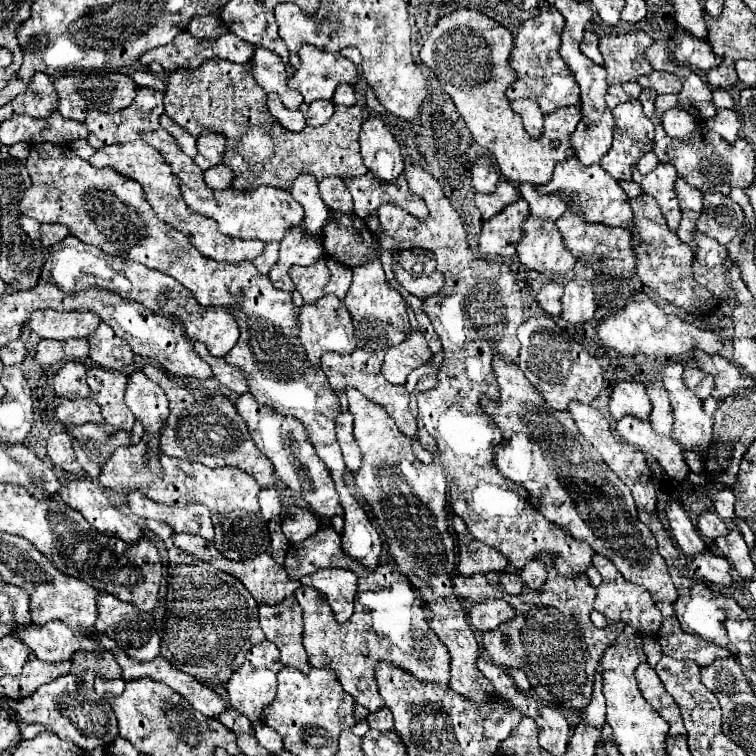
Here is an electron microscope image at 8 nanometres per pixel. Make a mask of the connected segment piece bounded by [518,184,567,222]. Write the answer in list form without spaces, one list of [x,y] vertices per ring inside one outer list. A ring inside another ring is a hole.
[[[522,184],[518,188],[522,192],[522,198],[530,204],[532,216],[536,216],[536,218],[544,218],[544,220],[556,222],[567,208],[566,200],[562,200],[558,194],[546,194],[546,196],[532,194],[532,186],[530,184]]]

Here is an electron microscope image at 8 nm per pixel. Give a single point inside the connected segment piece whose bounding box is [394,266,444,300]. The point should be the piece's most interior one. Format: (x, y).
(422, 286)

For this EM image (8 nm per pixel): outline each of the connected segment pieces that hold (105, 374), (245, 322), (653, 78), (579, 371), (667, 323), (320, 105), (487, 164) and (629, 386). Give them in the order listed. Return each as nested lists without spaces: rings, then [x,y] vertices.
[[[98,366],[88,370],[88,386],[92,390],[92,398],[96,398],[96,402],[102,408],[106,424],[130,432],[130,428],[134,426],[134,416],[124,404],[126,384],[128,378],[124,374],[116,374],[112,370],[104,370]]]
[[[48,142],[36,144],[30,150],[26,168],[30,172],[32,186],[24,192],[20,202],[22,214],[38,220],[40,224],[64,224],[84,244],[98,246],[106,254],[128,258],[172,276],[186,286],[204,308],[234,304],[240,340],[224,356],[224,360],[230,366],[240,368],[248,382],[250,394],[260,404],[302,422],[320,460],[328,466],[340,494],[346,522],[342,532],[344,552],[348,552],[354,560],[360,560],[364,566],[376,568],[382,554],[380,534],[344,484],[346,466],[334,432],[334,420],[340,414],[338,396],[332,392],[324,372],[316,372],[308,362],[304,346],[298,340],[300,324],[292,296],[274,288],[270,278],[262,276],[252,262],[226,264],[202,256],[188,238],[176,232],[170,224],[158,220],[138,182],[120,176],[112,168],[94,168],[88,160],[78,158],[70,148],[60,148]]]
[[[652,72],[648,76],[640,76],[638,84],[642,88],[654,88],[658,94],[678,94],[682,88],[682,80],[668,72]]]
[[[528,318],[518,328],[518,340],[522,342],[518,366],[532,382],[532,386],[544,396],[550,408],[566,410],[572,400],[590,404],[602,390],[604,380],[600,364],[572,338],[572,334],[568,334],[568,330],[560,330],[560,324],[556,320],[560,322],[562,318]]]
[[[636,292],[634,298],[626,304],[626,308],[604,318],[604,322],[596,326],[596,332],[606,346],[616,348],[621,354],[646,354],[654,358],[680,356],[686,354],[688,350],[702,350],[706,354],[716,354],[724,344],[720,340],[720,332],[700,330],[694,324],[682,322],[678,316],[666,314],[650,300],[646,292]]]
[[[316,100],[310,104],[310,110],[306,112],[306,124],[308,126],[322,126],[330,120],[334,114],[334,102],[332,100]]]
[[[480,156],[474,166],[472,166],[472,182],[476,192],[484,192],[484,194],[492,194],[496,190],[498,184],[498,172],[494,168],[494,162],[490,156]]]
[[[618,382],[610,396],[610,412],[616,420],[624,416],[636,416],[640,420],[648,420],[652,404],[648,400],[646,388],[638,382]]]

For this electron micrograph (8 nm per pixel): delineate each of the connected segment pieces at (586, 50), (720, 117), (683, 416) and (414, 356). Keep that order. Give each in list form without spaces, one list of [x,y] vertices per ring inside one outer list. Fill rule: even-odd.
[[[584,32],[582,44],[580,44],[580,52],[584,56],[588,56],[596,64],[604,64],[604,58],[602,58],[602,54],[598,50],[598,36],[594,32]]]
[[[718,110],[716,116],[706,120],[704,124],[706,124],[708,130],[718,132],[730,144],[736,142],[736,138],[740,136],[740,126],[742,126],[742,122],[740,122],[740,118],[734,110]]]
[[[670,360],[662,372],[662,384],[666,388],[666,392],[670,394],[670,404],[674,408],[674,438],[680,442],[682,448],[692,450],[694,446],[700,452],[708,452],[710,448],[710,440],[712,440],[712,416],[708,416],[702,408],[702,400],[690,392],[684,382],[682,382],[682,364],[678,360]]]
[[[412,330],[406,342],[388,348],[382,364],[382,374],[388,378],[390,384],[406,384],[406,376],[414,368],[424,366],[430,358],[432,358],[432,352],[422,332]]]

